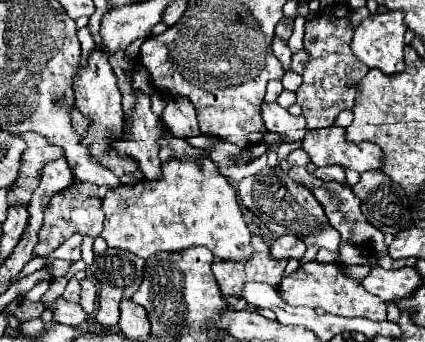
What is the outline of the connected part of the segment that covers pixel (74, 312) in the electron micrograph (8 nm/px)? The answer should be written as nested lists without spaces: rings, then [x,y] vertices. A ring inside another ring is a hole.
[[[63,298],[57,300],[57,306],[53,308],[53,316],[55,316],[55,322],[71,324],[71,326],[79,326],[79,324],[87,322],[87,314],[83,312],[83,308],[79,304],[67,302]]]

